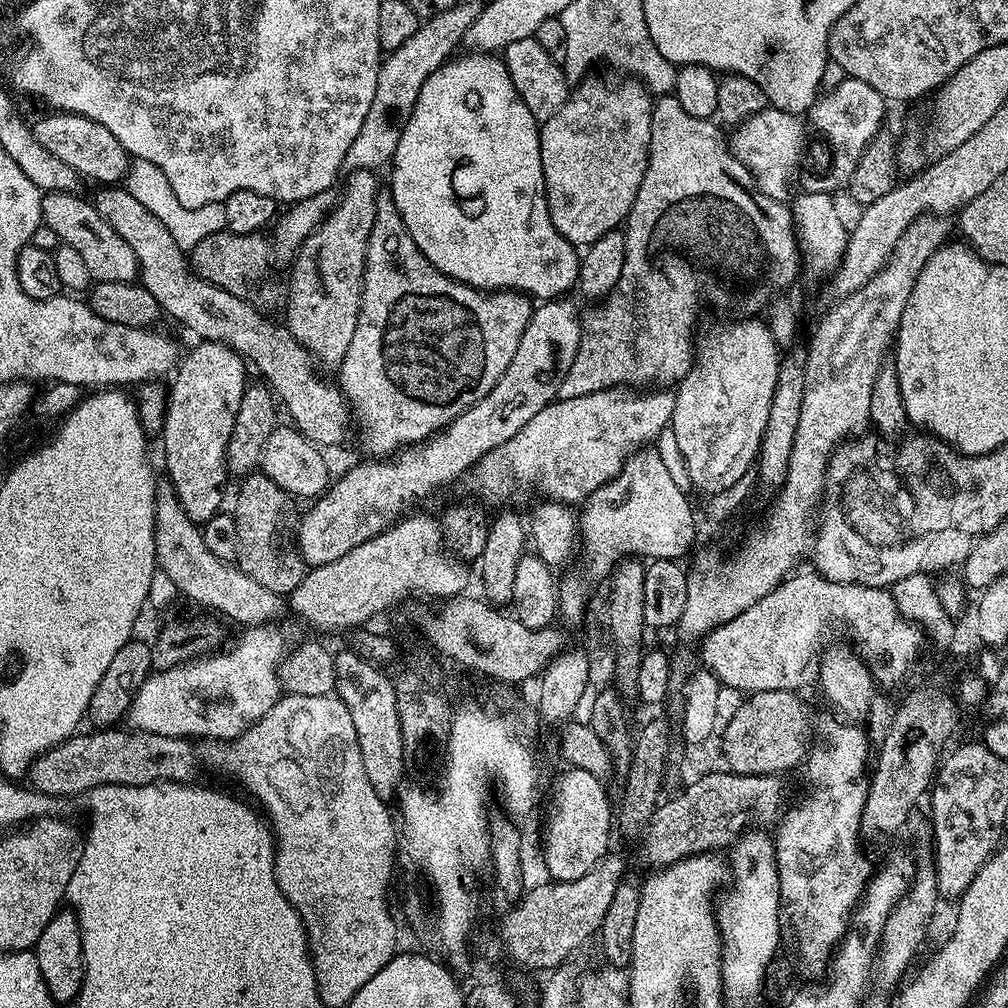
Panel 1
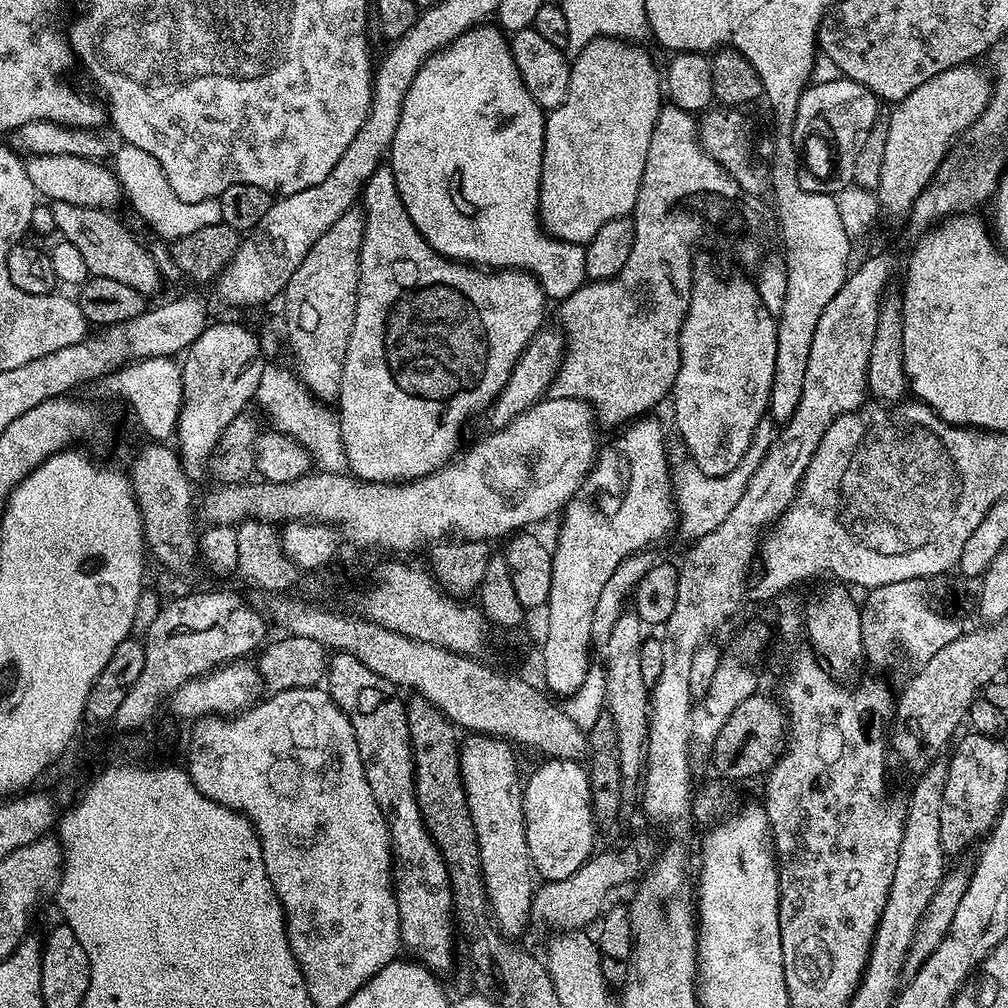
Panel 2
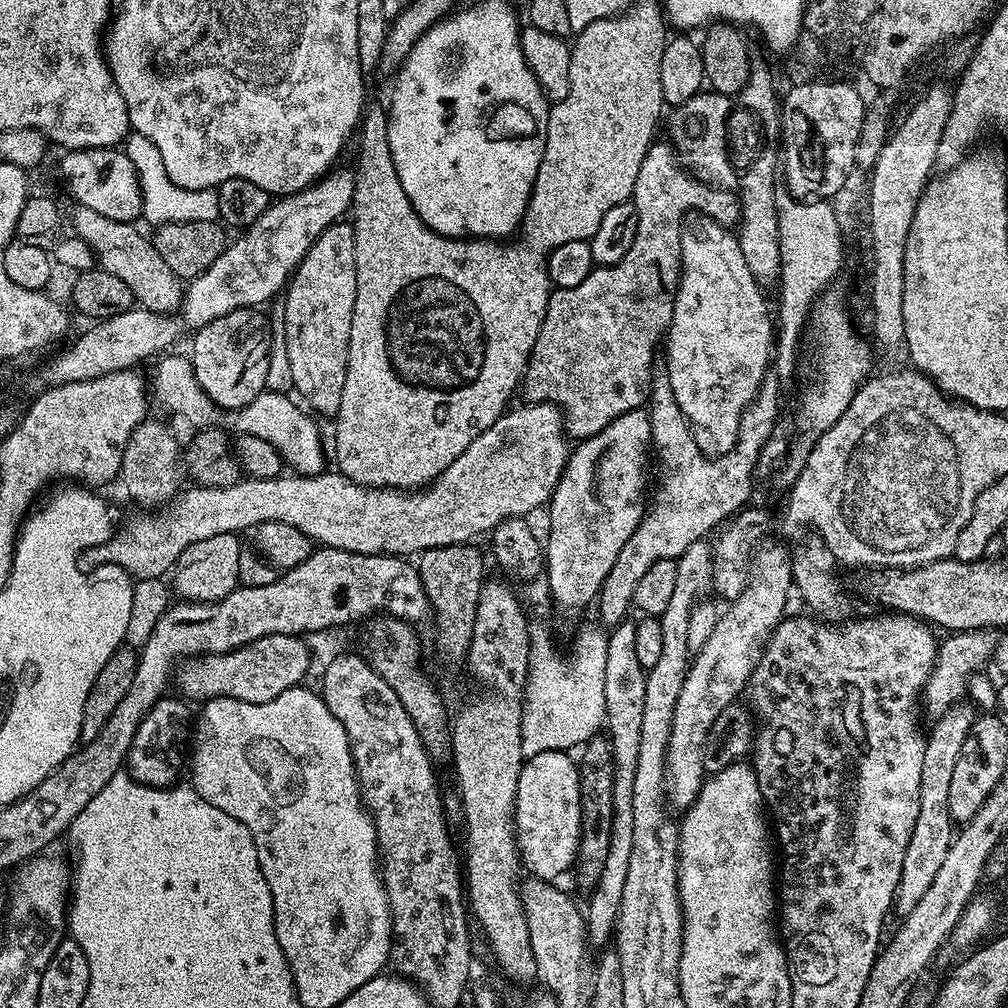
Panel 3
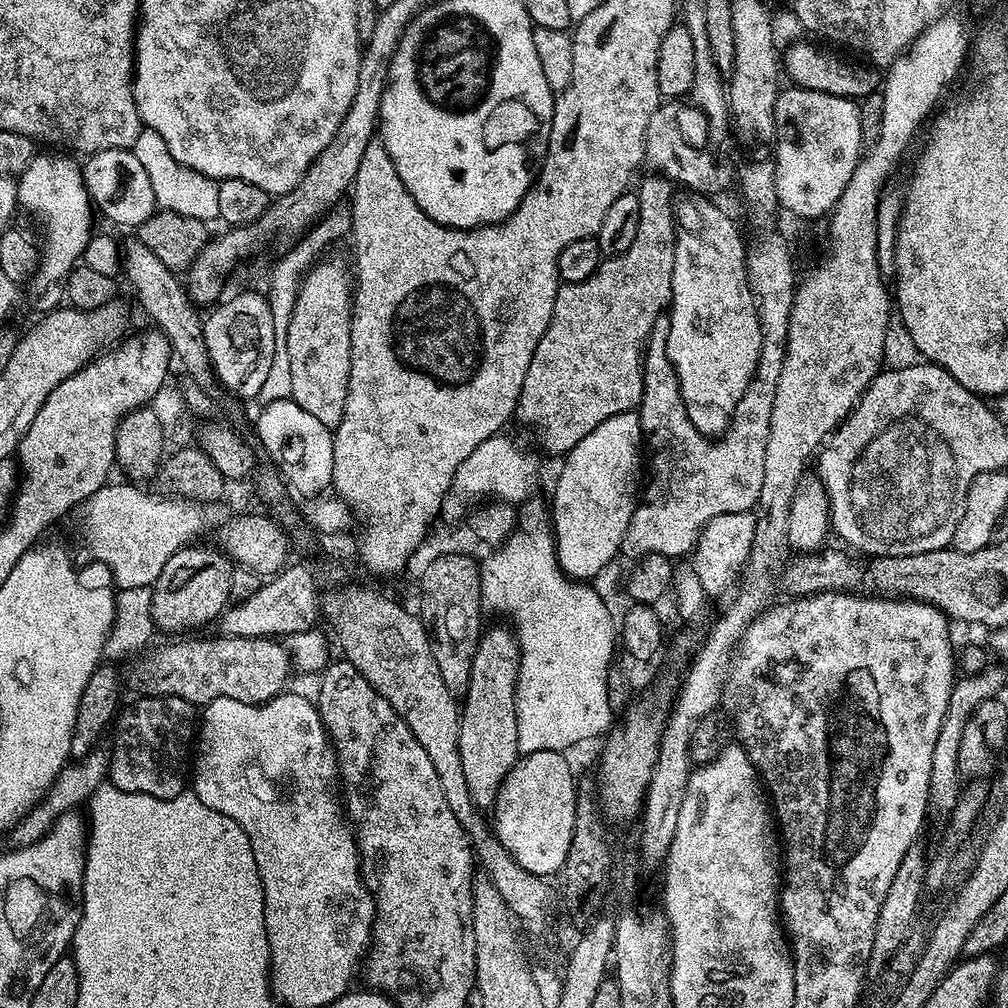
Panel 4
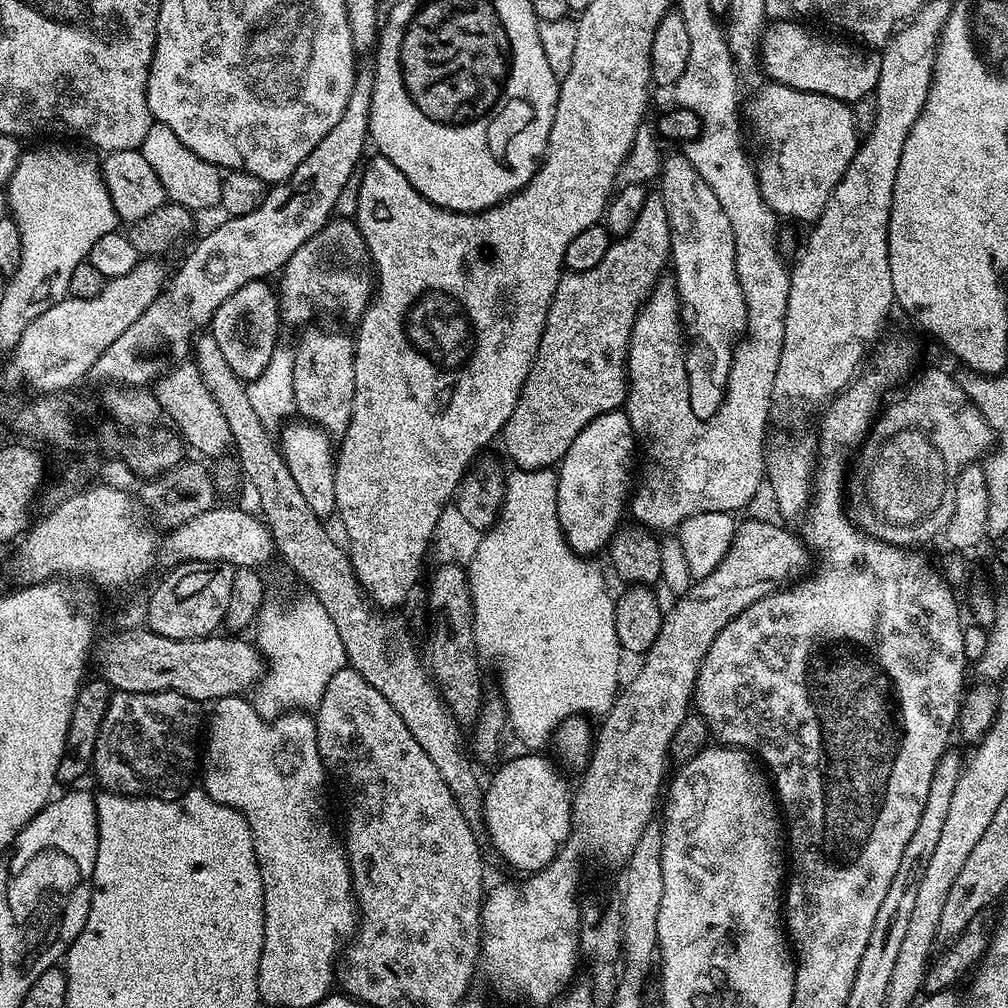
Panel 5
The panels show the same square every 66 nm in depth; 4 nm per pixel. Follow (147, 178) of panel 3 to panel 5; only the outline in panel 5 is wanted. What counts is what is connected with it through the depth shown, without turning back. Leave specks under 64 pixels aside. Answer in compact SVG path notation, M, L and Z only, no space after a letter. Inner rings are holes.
M153 123L152 129L146 134L146 138L138 150L160 179L165 197L171 203L180 204L189 210L212 207L215 209L219 205L222 176L216 165L207 164L186 146L182 146L182 142L178 142L178 138L174 138L174 132L164 124Z

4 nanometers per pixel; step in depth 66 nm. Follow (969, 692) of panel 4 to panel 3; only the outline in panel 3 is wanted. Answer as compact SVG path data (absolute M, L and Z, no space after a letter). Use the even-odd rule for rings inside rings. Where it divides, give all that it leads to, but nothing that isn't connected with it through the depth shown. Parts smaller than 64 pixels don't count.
M964 702L956 704L946 714L933 721L934 726L932 730L929 729L925 737L919 786L919 812L914 831L910 836L910 844L906 848L906 854L903 855L902 878L899 879L894 901L895 911L897 913L900 911L901 915L908 915L922 899L923 894L926 894L952 844L954 821L949 808L950 783L954 776L958 755L962 752L962 745L966 738L971 735L977 715L978 712L973 705Z

